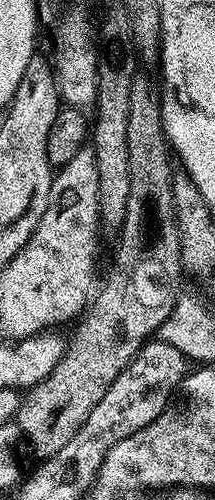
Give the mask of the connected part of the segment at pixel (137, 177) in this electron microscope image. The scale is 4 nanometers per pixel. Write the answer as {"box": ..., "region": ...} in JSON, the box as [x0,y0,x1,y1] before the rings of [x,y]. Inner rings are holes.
{"box":[16,73,184,461],"region":[[[136,73],[132,77],[132,90],[128,92],[128,173],[130,174],[130,184],[128,185],[128,205],[126,206],[126,218],[120,224],[122,230],[122,240],[118,243],[118,256],[114,259],[114,264],[110,267],[110,276],[107,277],[106,283],[102,283],[100,290],[106,294],[106,303],[89,304],[88,310],[85,312],[86,317],[79,323],[78,328],[74,331],[74,340],[69,340],[65,354],[56,365],[56,369],[52,369],[52,373],[46,379],[42,379],[39,383],[25,394],[22,404],[18,406],[18,414],[16,422],[21,438],[30,442],[30,447],[34,450],[35,460],[41,461],[47,459],[50,455],[60,453],[60,449],[64,449],[64,445],[68,445],[68,441],[72,441],[72,437],[76,437],[76,433],[80,429],[80,425],[84,425],[84,421],[88,421],[88,413],[92,413],[92,409],[96,409],[96,401],[100,401],[100,397],[104,397],[104,393],[108,393],[108,385],[112,385],[112,381],[116,381],[116,377],[126,366],[130,364],[131,359],[137,355],[138,350],[151,338],[150,335],[163,322],[169,320],[170,314],[174,312],[174,307],[180,298],[180,290],[178,286],[182,283],[182,271],[184,272],[184,264],[182,261],[182,241],[178,234],[178,221],[174,209],[174,183],[170,179],[170,159],[172,163],[172,148],[166,141],[166,130],[162,124],[162,92],[159,84],[150,75],[142,75]]]}

